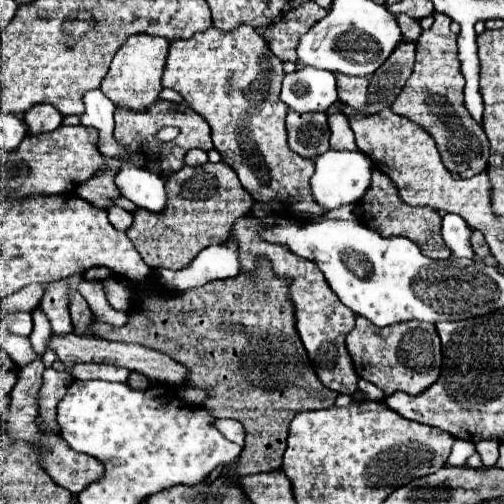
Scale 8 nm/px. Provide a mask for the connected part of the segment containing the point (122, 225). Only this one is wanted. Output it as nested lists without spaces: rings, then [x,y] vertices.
[[[114,206],[108,210],[108,218],[110,218],[110,224],[116,228],[116,230],[128,230],[130,224],[132,224],[132,214],[126,212],[124,208],[120,206]]]

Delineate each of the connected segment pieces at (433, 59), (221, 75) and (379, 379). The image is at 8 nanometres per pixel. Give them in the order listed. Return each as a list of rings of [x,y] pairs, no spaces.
[[[434,12],[434,18],[432,28],[424,30],[416,42],[414,72],[390,110],[412,120],[434,138],[442,162],[450,172],[472,178],[488,166],[488,138],[464,104],[464,76],[460,72],[456,34],[450,32],[452,20],[438,12]]]
[[[214,26],[204,32],[196,32],[188,40],[170,42],[168,64],[162,76],[162,86],[176,90],[186,104],[198,112],[212,130],[214,148],[222,154],[226,164],[232,164],[242,186],[256,202],[268,202],[276,216],[286,216],[296,222],[306,222],[310,214],[324,214],[310,196],[310,176],[314,172],[314,162],[298,156],[286,144],[286,126],[284,118],[288,106],[280,100],[280,86],[284,78],[282,60],[276,58],[266,40],[250,26],[240,26],[236,30],[224,32]]]
[[[358,316],[354,330],[346,336],[346,348],[354,360],[354,370],[360,378],[376,384],[386,396],[394,392],[420,394],[430,388],[440,376],[440,338],[434,324],[410,322],[390,328],[378,328],[370,320]]]

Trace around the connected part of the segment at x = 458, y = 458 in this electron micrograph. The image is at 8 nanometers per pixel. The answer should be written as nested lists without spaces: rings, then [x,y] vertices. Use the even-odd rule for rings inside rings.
[[[456,439],[446,463],[456,467],[460,467],[460,465],[465,466],[467,458],[470,457],[474,451],[474,443]]]

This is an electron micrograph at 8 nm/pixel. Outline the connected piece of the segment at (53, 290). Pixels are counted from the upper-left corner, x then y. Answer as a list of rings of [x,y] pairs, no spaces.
[[[52,282],[46,288],[46,294],[40,302],[40,308],[46,312],[50,324],[52,324],[52,332],[54,336],[60,334],[70,334],[72,332],[72,324],[70,324],[70,314],[66,310],[66,284],[60,282]]]

